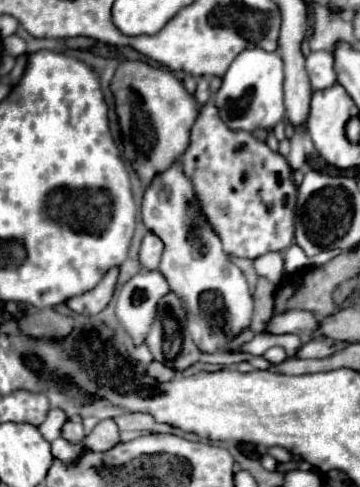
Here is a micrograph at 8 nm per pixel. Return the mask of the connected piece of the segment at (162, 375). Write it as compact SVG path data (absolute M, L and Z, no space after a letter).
M151 362L149 364L149 374L155 380L159 380L159 382L167 382L167 380L171 380L177 374L177 370L167 366L167 364L163 364L163 362Z

